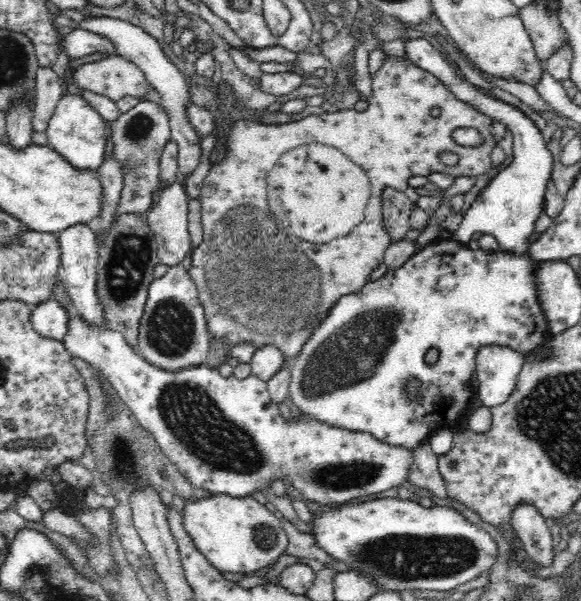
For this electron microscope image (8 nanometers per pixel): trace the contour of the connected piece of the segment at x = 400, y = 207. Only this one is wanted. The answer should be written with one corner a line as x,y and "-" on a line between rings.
387,188
382,193
383,224
393,243
403,241
411,229
409,222
414,207
410,199
402,191

